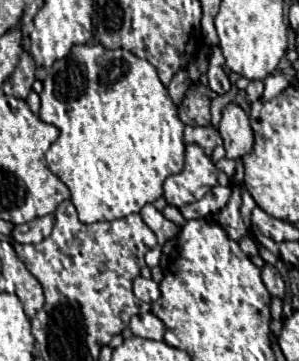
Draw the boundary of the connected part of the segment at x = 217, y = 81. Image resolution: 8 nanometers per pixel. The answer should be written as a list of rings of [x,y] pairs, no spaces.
[[[213,47],[213,55],[209,59],[209,89],[217,95],[225,95],[231,91],[231,83],[223,71],[223,65],[225,65],[225,59],[221,55],[221,49],[219,47]]]

